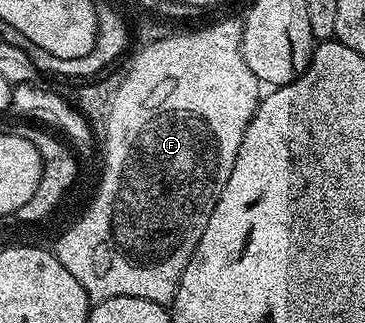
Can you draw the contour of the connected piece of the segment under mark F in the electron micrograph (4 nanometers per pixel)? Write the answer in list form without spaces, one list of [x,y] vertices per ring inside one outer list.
[[[225,17],[220,20],[217,26],[213,27],[213,31],[200,31],[197,35],[189,35],[189,39],[168,39],[165,43],[157,43],[157,47],[149,47],[149,51],[145,51],[145,55],[141,55],[141,59],[137,59],[137,63],[133,63],[133,75],[129,75],[129,79],[125,79],[125,87],[121,87],[117,91],[117,103],[112,103],[111,114],[109,115],[109,171],[99,175],[98,187],[101,188],[101,199],[96,199],[93,203],[93,212],[87,215],[82,223],[77,223],[77,228],[70,232],[66,239],[61,239],[61,259],[59,265],[63,265],[63,269],[67,269],[71,273],[71,277],[75,277],[75,281],[79,281],[79,285],[83,285],[83,289],[88,293],[90,300],[100,301],[102,299],[110,299],[111,297],[143,297],[143,301],[155,301],[162,305],[172,304],[177,292],[177,282],[183,277],[183,269],[187,265],[187,261],[191,261],[191,257],[199,245],[199,237],[203,237],[203,229],[207,229],[207,221],[223,193],[223,185],[227,185],[227,177],[231,177],[231,168],[235,165],[235,157],[239,157],[239,145],[243,145],[243,133],[253,119],[253,114],[257,112],[257,104],[263,98],[262,84],[258,83],[255,73],[251,73],[251,69],[247,69],[247,61],[243,61],[241,25],[242,20],[240,18],[226,19]]]

